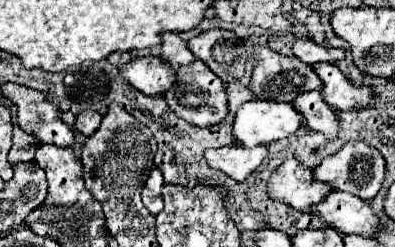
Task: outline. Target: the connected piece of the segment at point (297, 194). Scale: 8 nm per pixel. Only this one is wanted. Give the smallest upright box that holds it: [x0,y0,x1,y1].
[268,159,328,213]

